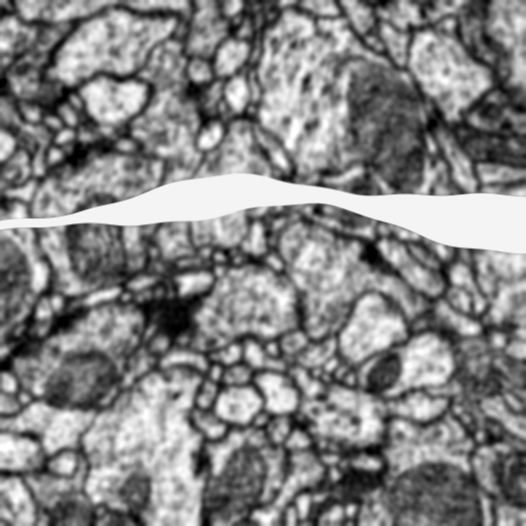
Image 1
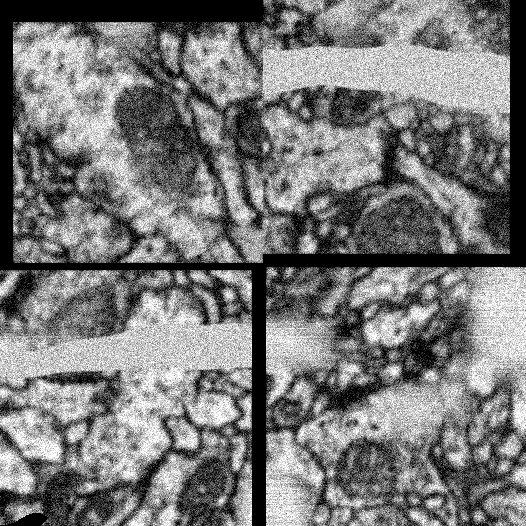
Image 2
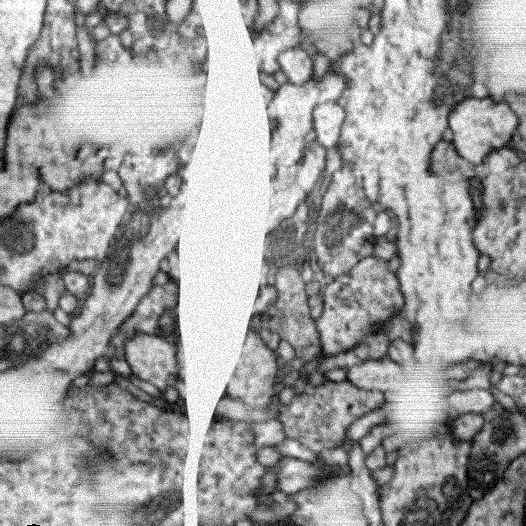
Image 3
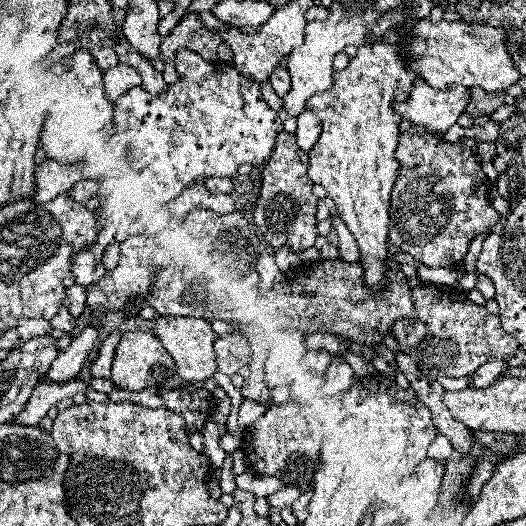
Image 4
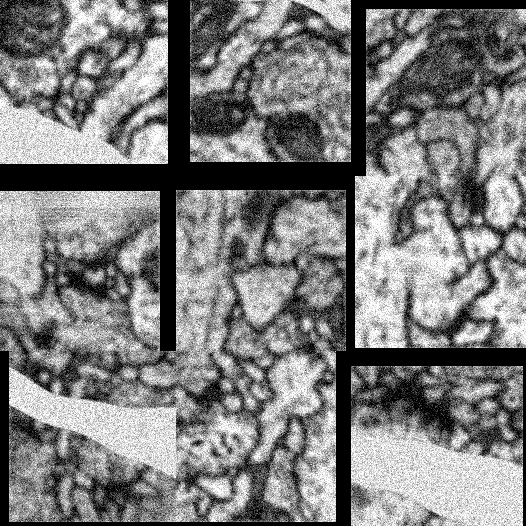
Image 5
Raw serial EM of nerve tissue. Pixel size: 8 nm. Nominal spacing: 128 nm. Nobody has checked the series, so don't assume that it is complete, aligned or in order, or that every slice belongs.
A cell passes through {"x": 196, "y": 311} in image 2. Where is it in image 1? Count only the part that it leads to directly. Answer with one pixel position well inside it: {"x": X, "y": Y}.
{"x": 144, "y": 458}

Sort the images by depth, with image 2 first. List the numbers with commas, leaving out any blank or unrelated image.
2, 1, 4, 5, 3

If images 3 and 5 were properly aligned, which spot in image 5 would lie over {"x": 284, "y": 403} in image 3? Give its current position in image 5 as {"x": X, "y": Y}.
{"x": 92, "y": 392}

